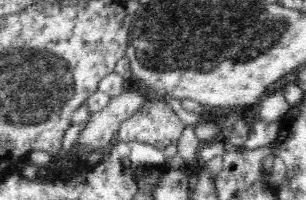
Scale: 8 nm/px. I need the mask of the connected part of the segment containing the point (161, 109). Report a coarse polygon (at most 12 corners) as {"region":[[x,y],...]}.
{"region":[[163,99],[120,123],[123,142],[164,150],[184,124]]}

